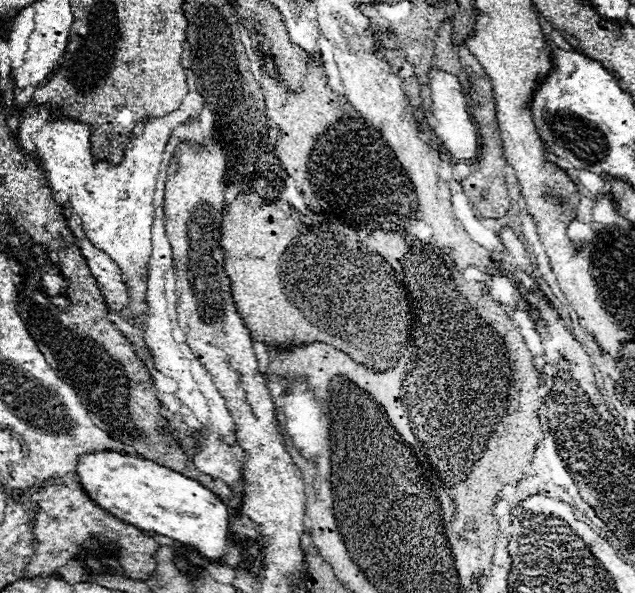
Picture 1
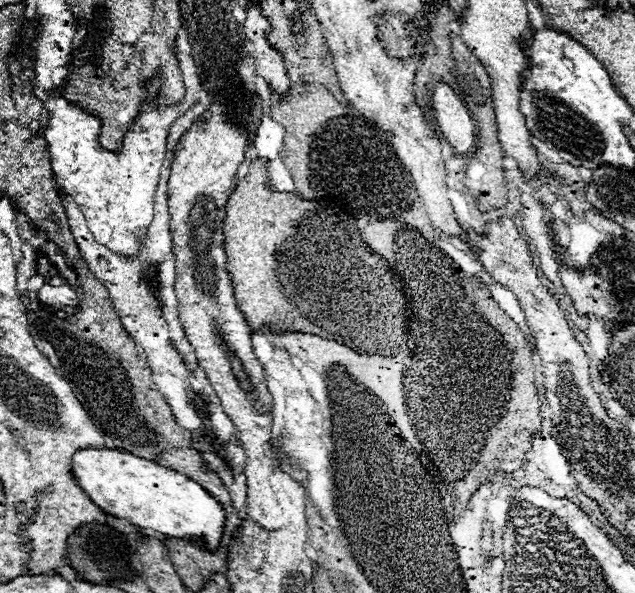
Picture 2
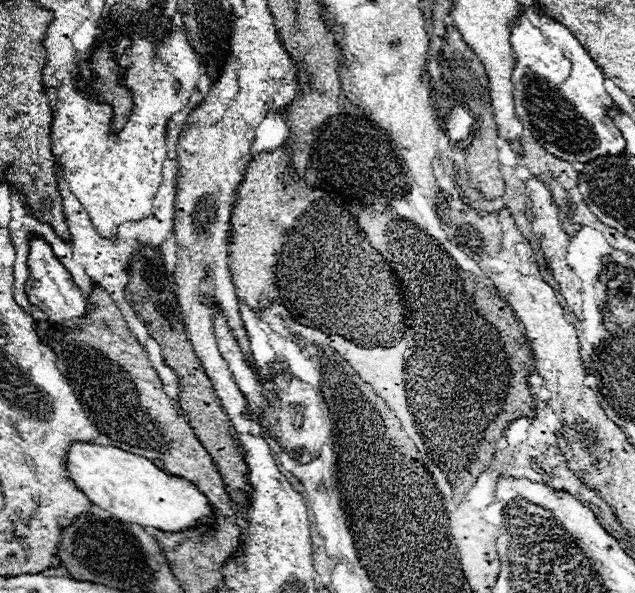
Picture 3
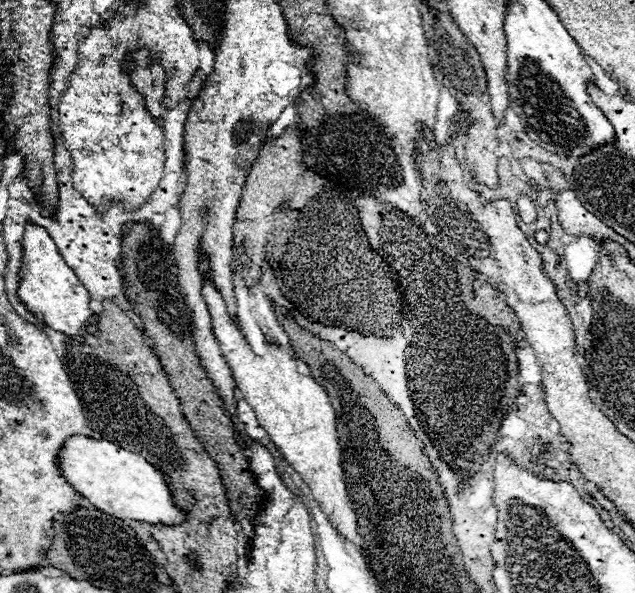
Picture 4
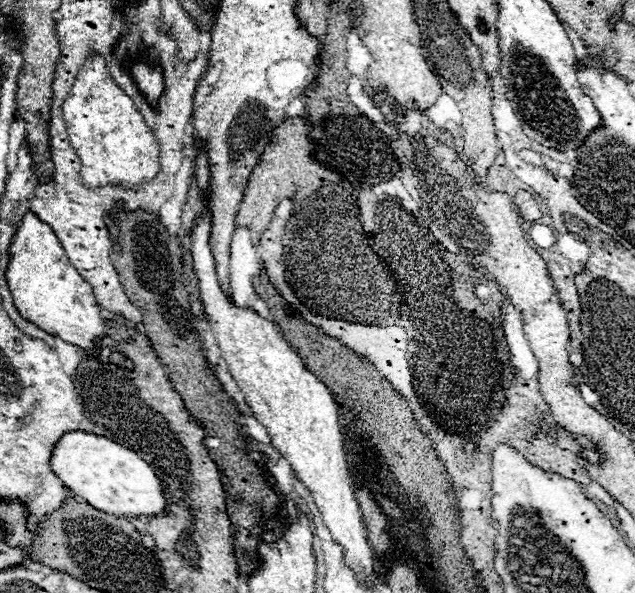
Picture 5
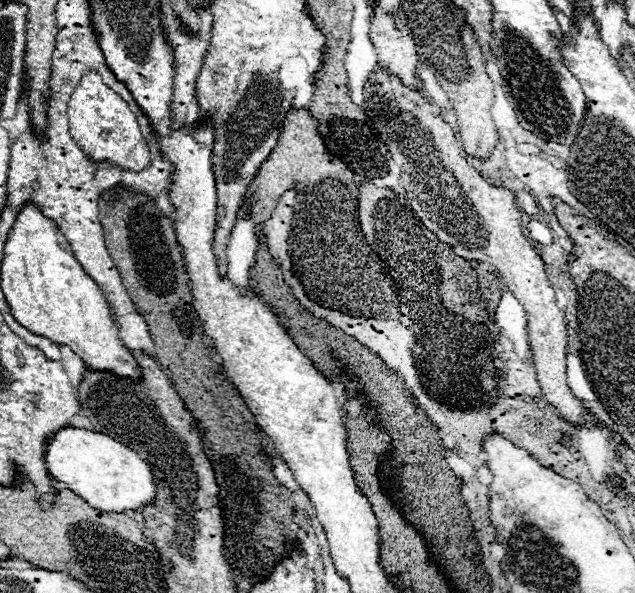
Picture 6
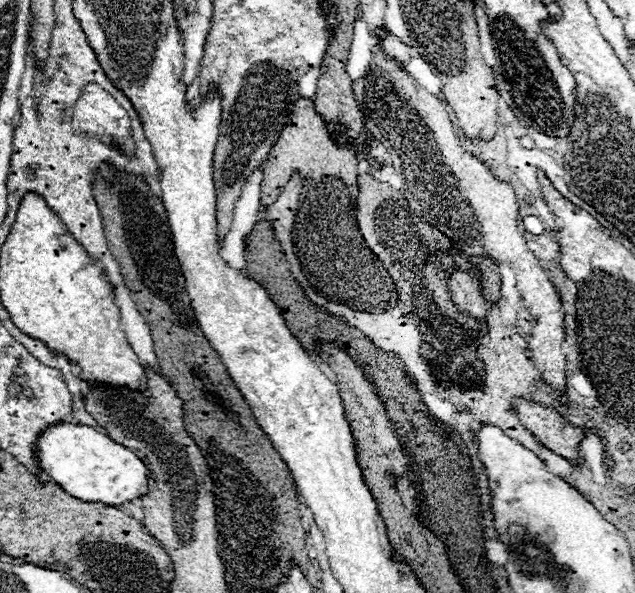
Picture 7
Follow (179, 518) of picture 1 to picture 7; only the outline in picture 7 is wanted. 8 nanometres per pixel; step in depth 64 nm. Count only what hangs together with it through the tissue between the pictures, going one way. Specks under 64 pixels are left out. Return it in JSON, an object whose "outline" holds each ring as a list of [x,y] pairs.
{"outline":[[[68,422],[48,426],[40,432],[36,450],[40,468],[74,498],[86,502],[102,502],[106,506],[120,506],[122,502],[140,498],[148,492],[148,470],[144,462],[128,448],[92,426]]]}

